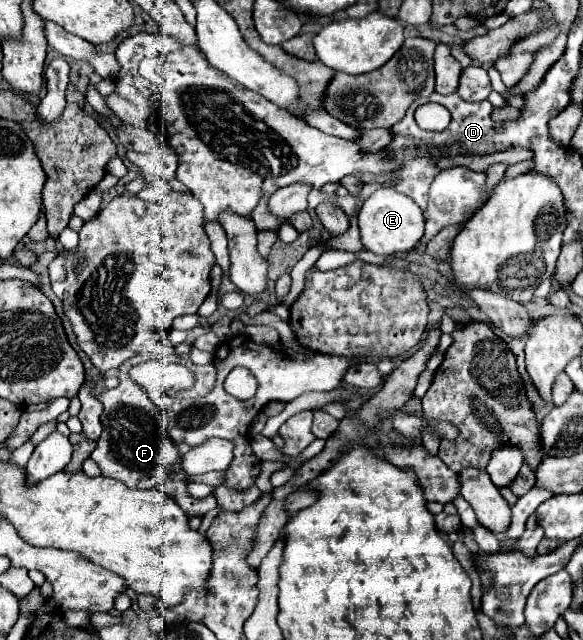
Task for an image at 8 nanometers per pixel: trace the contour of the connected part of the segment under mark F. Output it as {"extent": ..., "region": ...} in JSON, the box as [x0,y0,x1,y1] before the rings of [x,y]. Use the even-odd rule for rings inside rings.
{"extent":[91,356,217,516],"region":[[[133,356],[131,360],[123,362],[119,366],[119,380],[121,384],[113,390],[105,390],[99,400],[103,402],[105,410],[101,414],[101,424],[103,424],[103,434],[97,442],[97,448],[93,450],[91,458],[99,464],[103,476],[109,478],[117,478],[123,484],[127,484],[129,488],[139,488],[139,490],[147,490],[147,488],[161,488],[165,494],[173,496],[175,502],[183,508],[183,512],[193,514],[193,516],[203,516],[205,512],[217,508],[217,500],[213,494],[209,494],[207,498],[193,498],[187,494],[187,474],[181,468],[181,456],[173,444],[173,440],[167,434],[167,428],[163,424],[163,414],[161,410],[149,400],[147,392],[135,384],[129,376],[129,370],[135,364],[141,364],[149,360],[149,356]],[[167,478],[175,478],[177,480],[169,480],[169,484],[165,482]]]}

